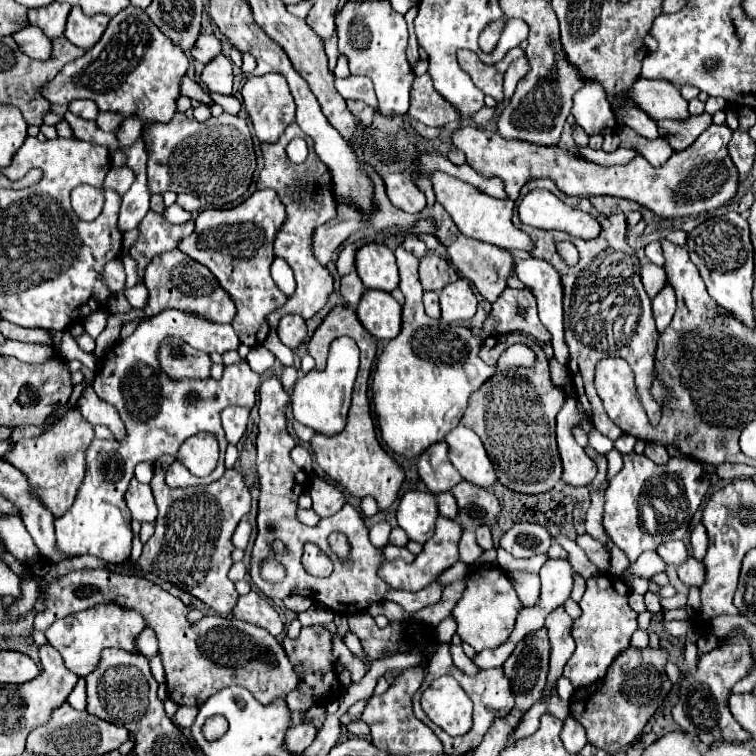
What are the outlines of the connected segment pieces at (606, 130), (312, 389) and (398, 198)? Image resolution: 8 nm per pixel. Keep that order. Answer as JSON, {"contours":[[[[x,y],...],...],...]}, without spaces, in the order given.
{"contours":[[[[587,79],[585,85],[575,93],[573,117],[585,129],[587,135],[609,135],[613,133],[617,119],[613,117],[611,103],[607,101],[603,85],[595,79]]],[[[339,337],[333,341],[327,358],[325,371],[309,371],[297,379],[291,393],[291,407],[295,421],[311,427],[327,437],[339,435],[347,423],[347,411],[351,407],[351,393],[359,371],[359,347],[349,337]]],[[[403,173],[403,175],[383,175],[387,197],[395,207],[405,213],[421,213],[425,209],[425,195],[419,187]]]]}

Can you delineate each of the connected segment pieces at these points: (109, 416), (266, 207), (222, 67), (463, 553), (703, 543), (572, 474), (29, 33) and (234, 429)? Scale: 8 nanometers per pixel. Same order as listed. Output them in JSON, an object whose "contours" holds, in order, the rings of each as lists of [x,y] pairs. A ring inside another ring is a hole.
{"contours":[[[[87,387],[83,391],[79,403],[81,403],[81,413],[85,415],[87,421],[91,421],[93,425],[107,425],[113,431],[115,439],[125,437],[125,425],[117,413],[117,409],[109,403],[103,403],[91,387]]],[[[263,189],[263,191],[255,191],[247,201],[243,201],[241,205],[237,205],[233,209],[205,209],[205,211],[201,211],[195,219],[195,231],[191,233],[191,237],[179,241],[179,251],[189,255],[191,259],[199,261],[207,269],[211,269],[213,275],[217,277],[217,281],[221,283],[221,287],[235,301],[237,315],[233,319],[233,329],[235,329],[237,337],[241,339],[241,343],[245,343],[249,347],[263,345],[263,341],[269,335],[269,327],[265,323],[267,313],[271,313],[273,309],[277,309],[279,305],[283,305],[287,301],[287,295],[275,285],[275,281],[271,279],[271,273],[269,273],[271,261],[275,257],[273,239],[279,233],[283,223],[285,223],[283,203],[279,201],[279,197],[273,189]]],[[[225,55],[215,57],[211,63],[205,65],[201,73],[201,83],[213,91],[213,93],[223,93],[231,95],[233,93],[233,61],[227,59]]],[[[463,530],[461,539],[459,541],[459,561],[465,565],[475,563],[481,557],[481,549],[477,547],[475,533],[468,530]],[[467,537],[467,539],[465,539]]],[[[697,523],[695,529],[691,531],[689,545],[691,545],[691,557],[695,557],[695,559],[701,561],[703,555],[707,553],[707,547],[709,547],[709,539],[707,539],[707,531],[705,531],[703,523]]],[[[569,397],[557,415],[557,447],[563,463],[561,479],[575,487],[591,485],[593,477],[597,475],[595,463],[587,457],[587,453],[573,437],[575,421],[581,421],[581,417],[583,417],[583,411],[579,409],[579,403],[575,397]]],[[[25,27],[13,33],[13,39],[31,59],[45,61],[51,57],[51,39],[39,27]]],[[[227,407],[221,413],[223,419],[223,429],[227,433],[227,441],[237,445],[245,429],[247,429],[247,421],[249,421],[249,407]]]]}

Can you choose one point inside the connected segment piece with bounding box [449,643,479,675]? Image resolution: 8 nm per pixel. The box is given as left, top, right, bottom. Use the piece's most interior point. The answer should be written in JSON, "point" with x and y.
{"point":[461,661]}

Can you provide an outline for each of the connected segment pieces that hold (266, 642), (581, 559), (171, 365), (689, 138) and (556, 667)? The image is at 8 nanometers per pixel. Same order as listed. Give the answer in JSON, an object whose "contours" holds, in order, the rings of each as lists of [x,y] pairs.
{"contours":[[[[83,569],[69,571],[53,583],[45,583],[45,613],[35,615],[33,629],[47,631],[47,627],[69,613],[85,611],[97,603],[119,603],[123,607],[139,611],[147,627],[157,633],[159,655],[165,665],[167,693],[177,705],[203,705],[213,693],[227,685],[239,685],[253,693],[253,697],[269,705],[275,697],[287,695],[299,683],[295,669],[291,667],[281,643],[265,629],[239,619],[225,619],[219,615],[203,617],[195,625],[187,623],[187,607],[163,591],[159,585],[143,577],[123,577],[107,569]]],[[[559,535],[559,537],[555,537],[557,541],[559,541],[559,545],[569,553],[569,563],[571,563],[571,567],[573,567],[573,571],[575,573],[579,573],[581,577],[585,577],[585,579],[589,579],[589,577],[595,577],[599,571],[597,571],[597,567],[587,559],[587,555],[577,547],[577,543],[575,541],[571,541],[571,539],[567,539],[565,535]]],[[[167,339],[161,345],[159,361],[161,361],[161,369],[173,381],[207,379],[211,371],[211,357],[203,351],[185,345],[179,339]]],[[[701,113],[695,117],[689,117],[685,121],[659,121],[659,135],[663,139],[669,141],[671,147],[675,147],[675,151],[687,149],[709,125],[711,125],[711,115],[709,113]]],[[[559,605],[555,611],[551,611],[545,621],[545,627],[549,631],[549,639],[551,639],[551,667],[549,667],[549,679],[547,679],[547,687],[545,687],[543,697],[549,695],[551,687],[555,687],[557,679],[563,673],[567,659],[575,651],[575,641],[571,637],[571,625],[573,625],[573,619],[567,615],[563,605]]]]}

